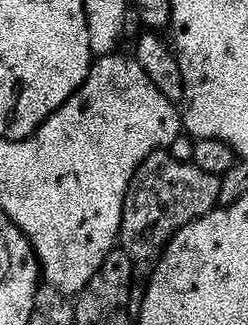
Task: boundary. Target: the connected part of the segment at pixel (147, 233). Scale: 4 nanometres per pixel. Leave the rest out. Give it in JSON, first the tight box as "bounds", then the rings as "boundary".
{"bounds":[119,150,222,273],"boundary":[[[167,150],[152,152],[143,159],[143,165],[135,171],[131,188],[123,203],[123,225],[119,227],[122,251],[131,255],[140,273],[154,272],[163,251],[159,244],[170,244],[187,224],[194,224],[203,216],[220,207],[222,179],[201,170],[194,162],[186,164]]]}

